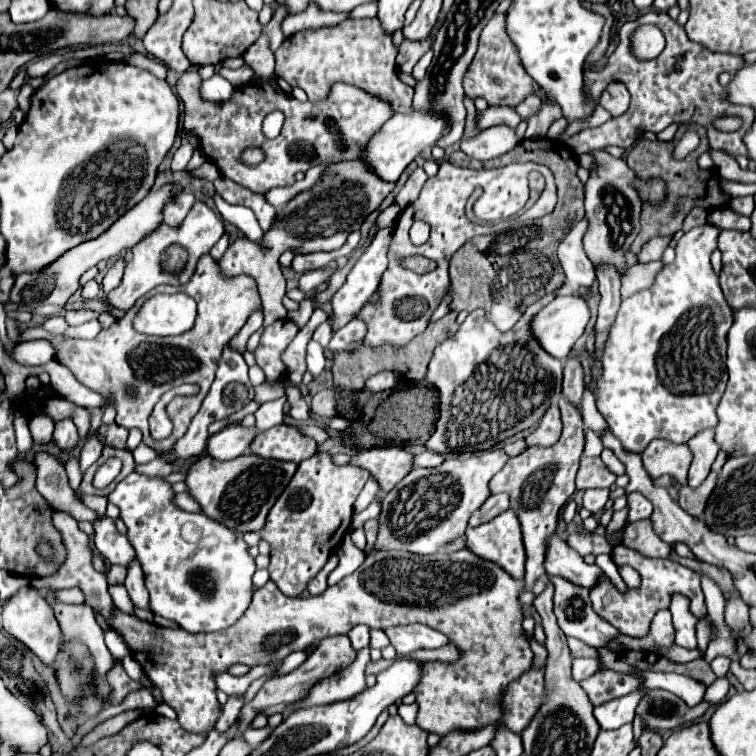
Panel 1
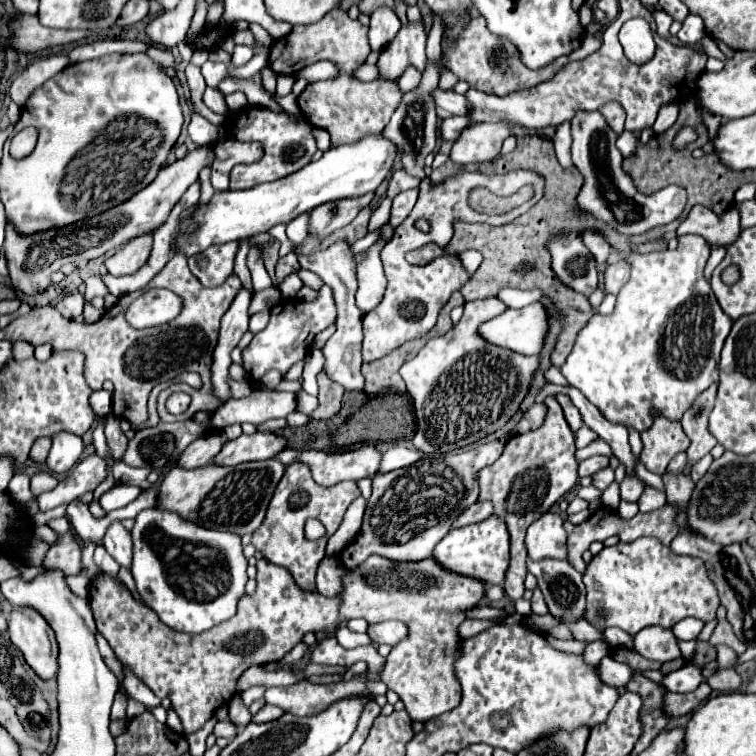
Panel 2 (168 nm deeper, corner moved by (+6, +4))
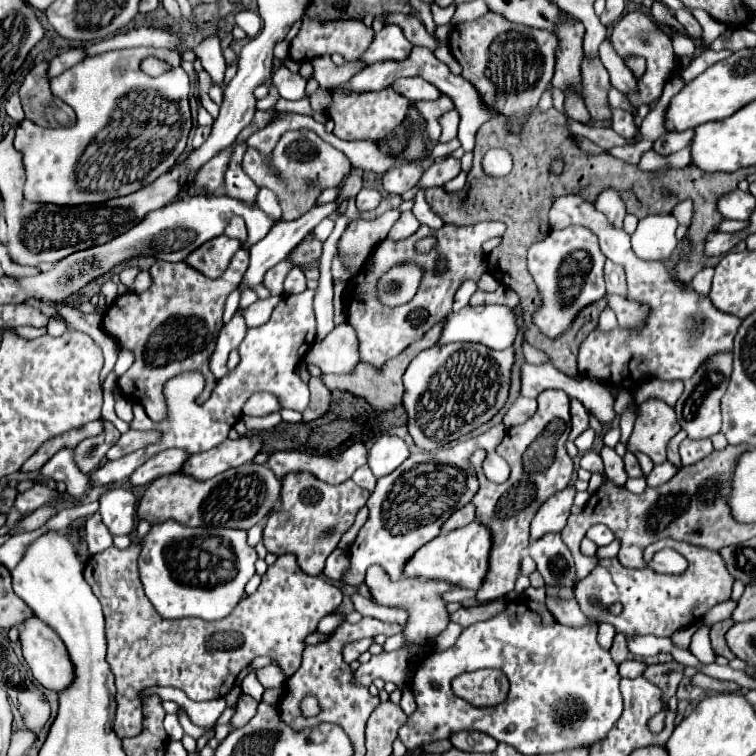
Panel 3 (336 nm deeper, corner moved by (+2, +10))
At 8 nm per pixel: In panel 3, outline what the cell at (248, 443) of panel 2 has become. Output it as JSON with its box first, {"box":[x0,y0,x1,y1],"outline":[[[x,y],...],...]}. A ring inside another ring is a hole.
{"box":[183,435,263,479],"outline":[[[257,435],[239,437],[235,441],[225,439],[221,445],[213,447],[211,451],[191,455],[183,473],[193,475],[195,479],[211,479],[213,475],[229,469],[239,467],[243,463],[253,461],[253,457],[261,451],[263,441]]]}

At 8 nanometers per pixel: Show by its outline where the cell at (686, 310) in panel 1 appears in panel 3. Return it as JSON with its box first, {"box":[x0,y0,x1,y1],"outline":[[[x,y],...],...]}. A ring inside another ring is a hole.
{"box":[549,195,741,389],"outline":[[[577,195],[559,197],[549,211],[549,223],[553,229],[563,229],[571,223],[589,227],[599,237],[603,255],[625,267],[629,283],[627,299],[649,307],[649,315],[641,327],[615,327],[607,333],[599,329],[591,331],[577,353],[577,371],[581,375],[595,377],[609,387],[627,385],[629,389],[637,389],[635,385],[649,379],[687,381],[713,355],[729,353],[733,349],[733,337],[741,319],[719,311],[707,295],[699,295],[689,283],[683,285],[677,279],[677,263],[689,259],[693,253],[693,243],[687,237],[679,241],[671,257],[665,261],[639,259],[631,249],[629,235],[623,229],[609,227],[605,217],[593,209],[593,203],[587,203]]]}

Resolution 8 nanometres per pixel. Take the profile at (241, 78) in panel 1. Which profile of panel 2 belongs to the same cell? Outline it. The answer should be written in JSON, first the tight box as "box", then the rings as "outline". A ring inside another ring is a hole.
{"box":[233,45,253,65],"outline":[[[237,45],[235,47],[235,51],[233,51],[233,63],[235,65],[245,65],[251,57],[253,57],[253,47],[249,47],[249,45]]]}

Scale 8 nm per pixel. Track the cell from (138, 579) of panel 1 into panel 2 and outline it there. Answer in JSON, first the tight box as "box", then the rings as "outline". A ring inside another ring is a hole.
{"box":[103,521,133,567],"outline":[[[121,521],[109,525],[109,531],[105,533],[105,539],[103,539],[103,547],[119,565],[131,567],[131,553],[133,553],[131,533],[121,525]]]}

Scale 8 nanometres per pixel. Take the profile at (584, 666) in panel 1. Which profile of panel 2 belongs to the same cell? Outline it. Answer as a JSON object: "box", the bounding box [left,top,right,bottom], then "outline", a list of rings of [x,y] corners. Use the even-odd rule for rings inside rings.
{"box":[585,641,609,665],"outline":[[[593,641],[593,643],[589,643],[587,645],[587,649],[585,649],[585,661],[589,663],[589,665],[599,665],[599,661],[605,657],[609,653],[609,645],[607,645],[607,641]]]}

